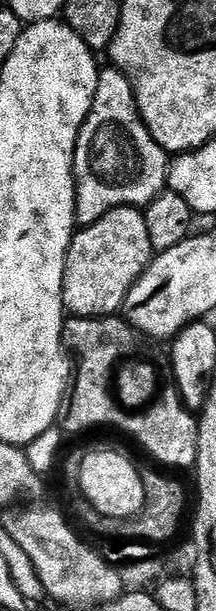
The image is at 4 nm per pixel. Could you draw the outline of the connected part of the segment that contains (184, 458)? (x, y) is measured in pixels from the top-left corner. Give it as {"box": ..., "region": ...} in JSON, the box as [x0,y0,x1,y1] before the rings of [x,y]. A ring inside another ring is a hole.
{"box":[63,315,199,469],"region":[[[118,315],[64,319],[63,343],[77,365],[73,387],[83,400],[79,408],[83,408],[83,425],[88,430],[95,424],[112,424],[133,439],[143,440],[144,450],[153,459],[171,468],[194,469],[199,421],[180,398],[166,355],[158,356],[154,347],[145,346],[144,337]],[[135,356],[147,356],[147,368]],[[123,404],[139,404],[139,412]]]}

